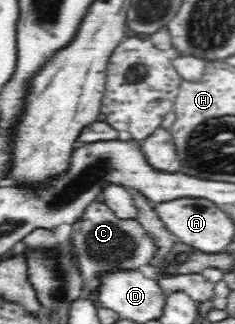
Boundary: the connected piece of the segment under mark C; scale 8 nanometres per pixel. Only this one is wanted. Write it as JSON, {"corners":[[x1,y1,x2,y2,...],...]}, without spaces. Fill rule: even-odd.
{"corners":[[97,200,91,201,83,211,83,215,73,221,73,231,69,237,69,247,73,250,73,265,77,266,81,275,81,289,90,293,100,289,105,275,116,274,117,271,137,271,139,267,145,270,150,268,150,263,159,251,159,243,149,235,149,232,136,219,119,219,108,205]]}

